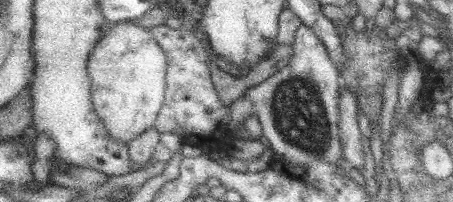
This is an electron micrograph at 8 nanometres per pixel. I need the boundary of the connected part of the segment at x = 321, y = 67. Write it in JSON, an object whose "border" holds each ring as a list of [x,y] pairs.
{"border":[[[303,23],[296,33],[290,63],[275,76],[251,87],[229,108],[232,138],[238,137],[238,129],[248,117],[256,115],[262,125],[262,135],[269,140],[270,148],[277,157],[284,156],[296,165],[313,161],[341,164],[345,157],[339,128],[343,82],[342,71],[331,60],[324,41]]]}

